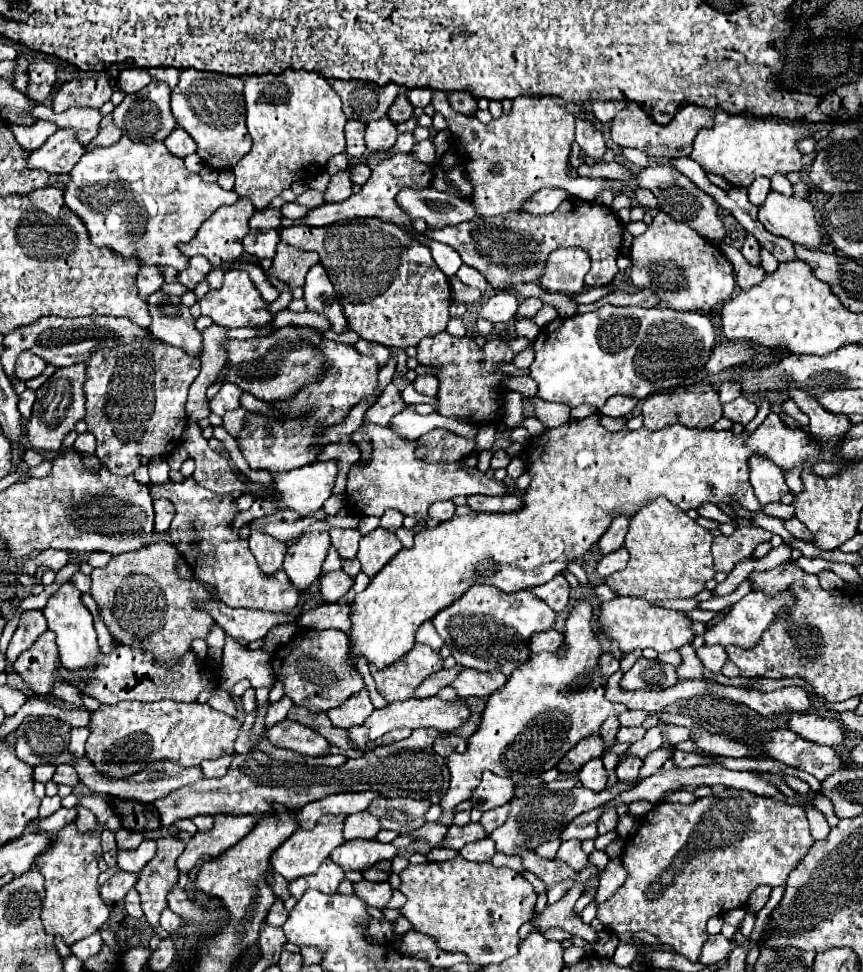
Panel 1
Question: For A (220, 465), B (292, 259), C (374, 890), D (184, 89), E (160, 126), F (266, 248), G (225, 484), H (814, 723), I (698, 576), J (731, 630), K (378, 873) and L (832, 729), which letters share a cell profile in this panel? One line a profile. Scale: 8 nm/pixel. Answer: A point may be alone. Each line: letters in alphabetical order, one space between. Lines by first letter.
A G
B
C
D
E
F
H L
I
J
K

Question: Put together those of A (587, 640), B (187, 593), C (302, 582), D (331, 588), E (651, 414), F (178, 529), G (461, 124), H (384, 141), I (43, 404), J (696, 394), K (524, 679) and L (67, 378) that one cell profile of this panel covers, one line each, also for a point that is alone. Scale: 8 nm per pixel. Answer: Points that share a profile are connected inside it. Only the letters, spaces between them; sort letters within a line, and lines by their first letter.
A K
B
C
D
E J
F
G
H
I L

